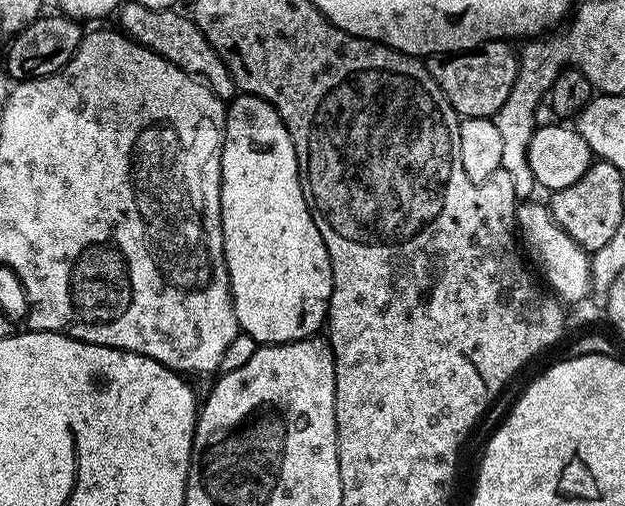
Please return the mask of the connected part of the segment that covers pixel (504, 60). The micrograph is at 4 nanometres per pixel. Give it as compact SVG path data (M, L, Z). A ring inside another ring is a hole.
M492 39L472 51L431 55L427 59L427 70L458 116L487 119L496 116L503 101L507 101L507 93L511 93L511 85L515 85L518 52L515 47L513 51L513 47L512 42Z

